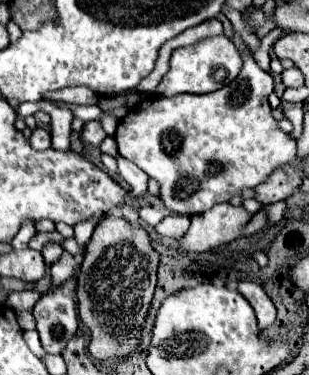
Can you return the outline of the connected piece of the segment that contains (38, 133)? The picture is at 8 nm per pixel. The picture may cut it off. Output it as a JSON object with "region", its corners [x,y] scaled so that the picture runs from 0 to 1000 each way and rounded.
{"region":[[[117,339],[110,355],[104,355],[104,365],[97,365],[97,387],[110,397],[123,397],[123,403],[155,397],[162,392],[162,355],[149,344],[136,344],[136,339]]]}

